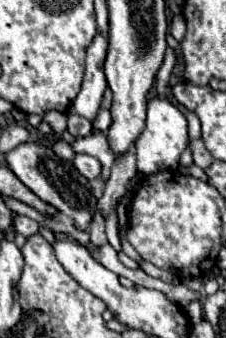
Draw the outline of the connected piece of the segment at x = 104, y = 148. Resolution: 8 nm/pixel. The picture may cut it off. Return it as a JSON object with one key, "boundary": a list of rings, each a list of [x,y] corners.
{"boundary":[[[93,132],[91,136],[77,138],[71,146],[73,146],[77,152],[85,152],[85,154],[91,154],[91,156],[95,156],[97,160],[101,160],[103,170],[105,170],[103,180],[107,182],[107,178],[109,178],[107,170],[109,170],[111,164],[115,162],[115,152],[113,152],[113,148],[111,148],[107,136],[105,136],[103,132]]]}

